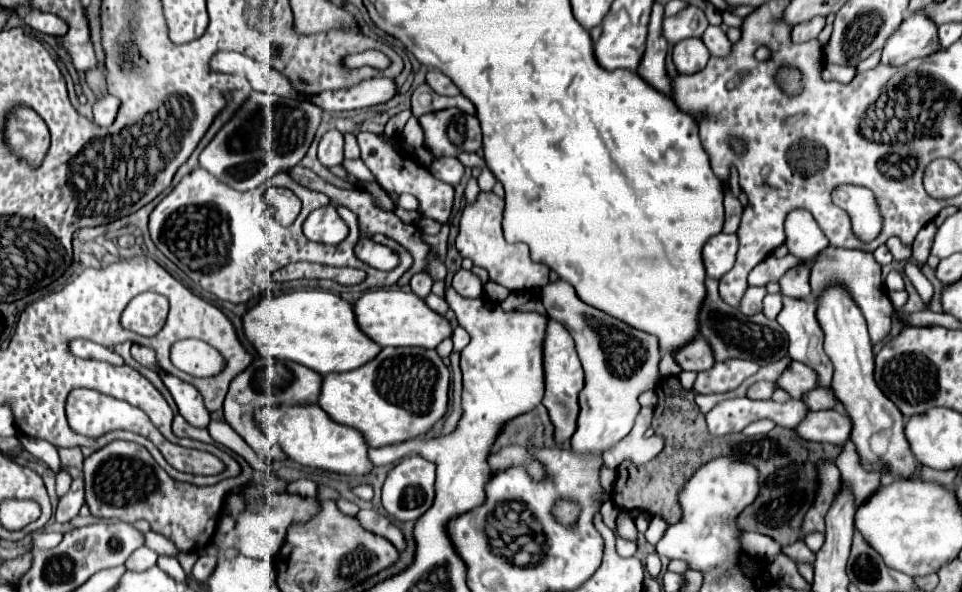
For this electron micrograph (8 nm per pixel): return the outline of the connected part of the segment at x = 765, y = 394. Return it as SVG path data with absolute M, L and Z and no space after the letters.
M761 381L761 383L755 383L755 385L749 387L747 397L749 397L749 399L755 399L755 401L769 399L769 397L773 395L773 389L775 389L773 383L769 383L769 381Z

